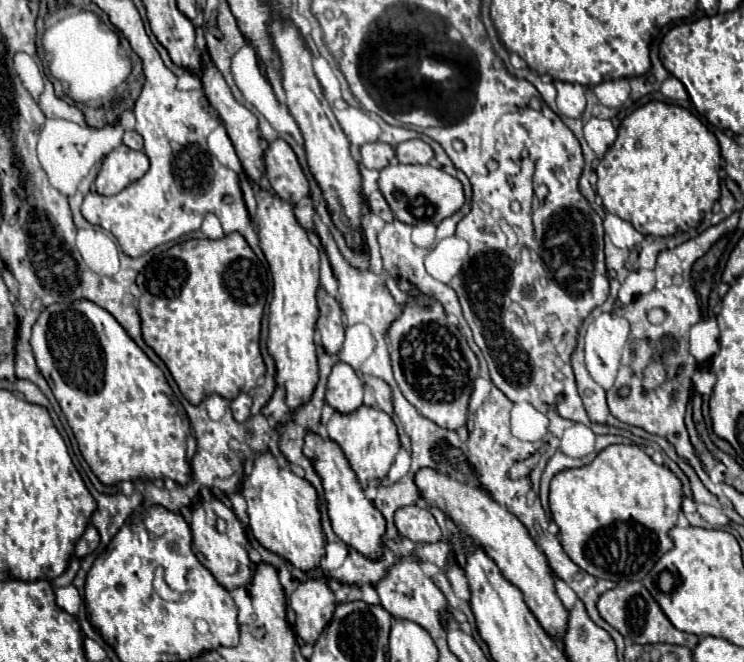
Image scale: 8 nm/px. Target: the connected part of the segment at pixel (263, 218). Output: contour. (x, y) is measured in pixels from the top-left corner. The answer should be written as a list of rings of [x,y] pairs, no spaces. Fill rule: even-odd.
[[[266,189],[256,193],[258,211],[256,211],[256,227],[260,237],[260,247],[264,251],[266,261],[270,263],[272,283],[274,283],[274,299],[270,303],[270,323],[268,323],[268,353],[276,365],[276,385],[286,391],[288,415],[292,417],[308,399],[312,399],[312,391],[316,389],[318,379],[318,363],[316,363],[316,319],[320,309],[316,307],[316,291],[320,287],[318,263],[320,253],[310,243],[308,233],[294,217],[290,205],[272,197]]]

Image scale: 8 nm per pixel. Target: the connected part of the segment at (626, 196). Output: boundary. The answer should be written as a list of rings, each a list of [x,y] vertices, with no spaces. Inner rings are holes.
[[[650,101],[630,113],[618,127],[618,139],[600,159],[596,173],[596,193],[604,201],[604,209],[612,215],[622,217],[632,223],[632,227],[642,235],[668,237],[678,231],[688,231],[696,227],[702,217],[712,211],[712,205],[720,197],[720,145],[714,133],[706,129],[688,109]]]

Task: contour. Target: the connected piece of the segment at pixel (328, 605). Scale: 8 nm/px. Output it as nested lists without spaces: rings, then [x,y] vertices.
[[[308,579],[290,595],[290,607],[296,615],[294,627],[306,643],[314,643],[336,609],[336,599],[326,581]]]

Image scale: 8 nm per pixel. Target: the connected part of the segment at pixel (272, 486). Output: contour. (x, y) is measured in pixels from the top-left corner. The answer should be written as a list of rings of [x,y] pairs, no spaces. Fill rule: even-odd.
[[[258,455],[252,475],[242,485],[242,495],[248,503],[250,529],[262,547],[290,561],[300,571],[308,573],[320,567],[326,555],[326,535],[320,521],[318,493],[306,479],[284,469],[282,455]]]

